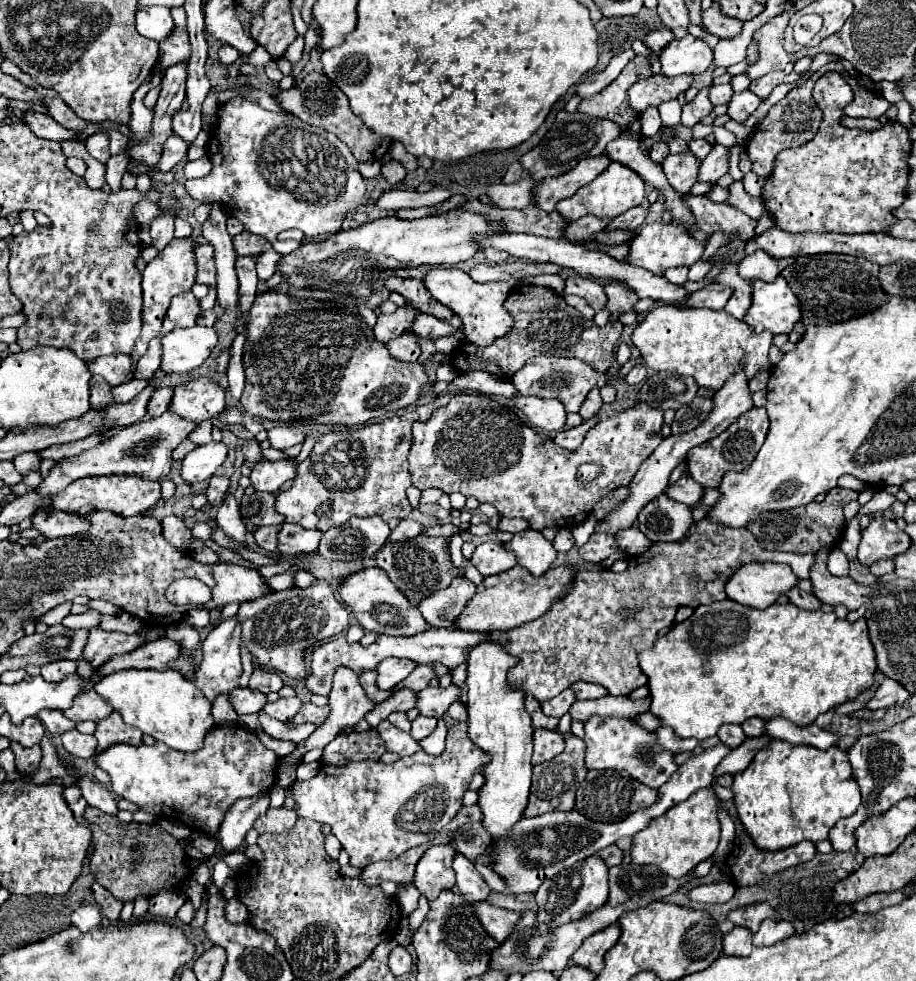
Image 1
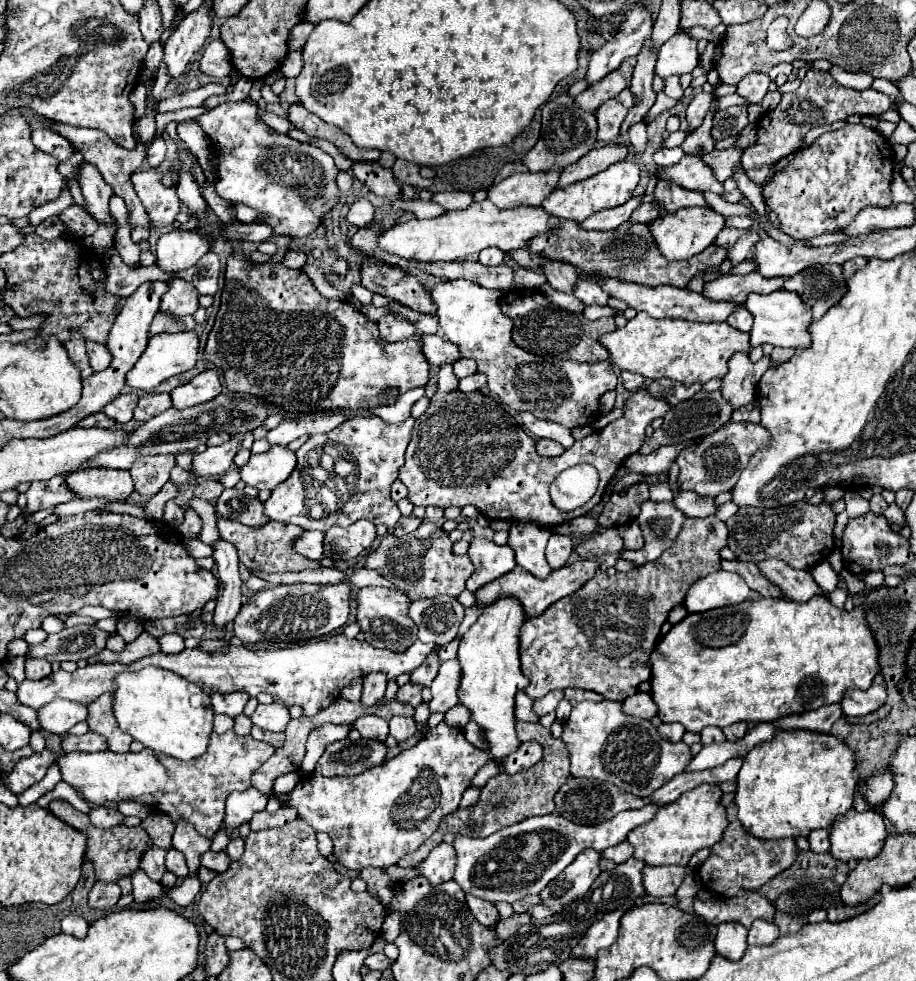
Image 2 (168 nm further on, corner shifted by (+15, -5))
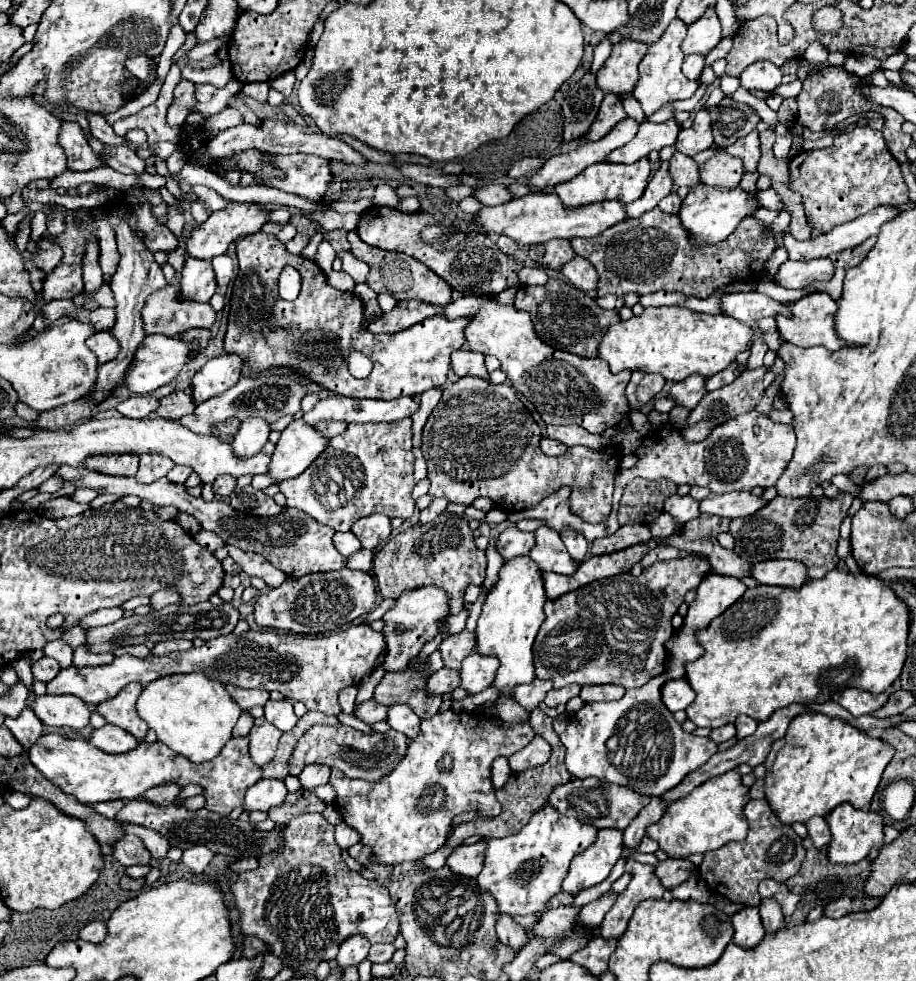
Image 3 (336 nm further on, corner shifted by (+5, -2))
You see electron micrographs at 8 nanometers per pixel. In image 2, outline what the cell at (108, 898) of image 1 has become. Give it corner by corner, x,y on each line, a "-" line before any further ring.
96,882
94,888
90,890
90,896
88,896
88,904
92,908
98,908
98,910
108,910
108,908
114,908
116,902
120,900
122,892
120,892
120,886
118,884
106,884
106,882

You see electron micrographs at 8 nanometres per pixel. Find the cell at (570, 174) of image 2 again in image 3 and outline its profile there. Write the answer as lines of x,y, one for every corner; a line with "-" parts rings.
674,119
660,123
660,125
646,121
640,125
636,137
630,143
608,153
604,161
606,163
636,163
638,159
646,157
650,151
654,151
654,149
660,151
662,147
676,143
678,131
680,131
680,127

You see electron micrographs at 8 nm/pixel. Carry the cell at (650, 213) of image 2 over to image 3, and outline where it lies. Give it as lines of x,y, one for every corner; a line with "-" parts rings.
672,193
672,195
668,195
668,197
664,197
660,203
658,203
658,209
662,209
662,211
668,211
668,213
676,213
678,209
680,209
680,199
678,199
678,195
676,193

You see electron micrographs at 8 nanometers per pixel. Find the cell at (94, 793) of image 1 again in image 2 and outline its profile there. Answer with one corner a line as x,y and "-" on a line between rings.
106,806
92,808
92,812
88,816
96,828
112,828
112,826
118,826
124,822
124,816
116,808
106,808

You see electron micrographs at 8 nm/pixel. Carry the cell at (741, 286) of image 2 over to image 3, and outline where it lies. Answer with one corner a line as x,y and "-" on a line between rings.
828,257
810,261
786,261
774,275
774,283
786,289
804,289
812,281
828,281
834,275
834,265

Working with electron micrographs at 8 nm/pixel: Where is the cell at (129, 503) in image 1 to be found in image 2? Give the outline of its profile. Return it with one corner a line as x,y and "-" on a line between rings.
86,468
70,472
66,476
68,486
78,498
104,496
118,502
124,502
132,492
134,484
128,470
110,470
110,468

